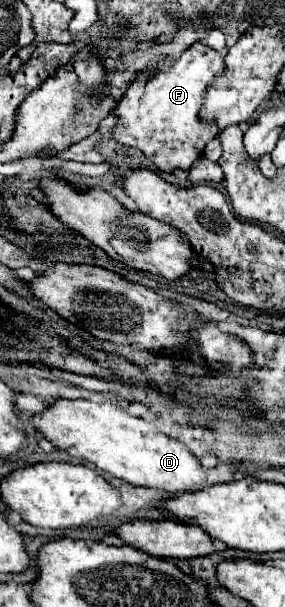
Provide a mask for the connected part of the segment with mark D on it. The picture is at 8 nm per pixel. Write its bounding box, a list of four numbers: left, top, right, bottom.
[34,400,206,492]

